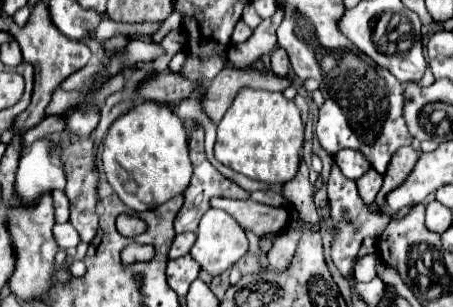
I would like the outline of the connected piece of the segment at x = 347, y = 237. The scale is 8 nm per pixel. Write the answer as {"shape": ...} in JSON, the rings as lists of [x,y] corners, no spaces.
{"shape":[[[332,166],[332,172],[330,172],[330,178],[328,178],[328,202],[330,202],[330,208],[332,208],[332,220],[334,220],[334,226],[336,226],[336,238],[332,242],[332,260],[336,264],[336,268],[348,276],[352,264],[354,264],[354,258],[358,254],[358,248],[362,244],[362,240],[368,236],[368,230],[384,230],[390,222],[390,218],[386,216],[372,216],[362,198],[358,196],[358,188],[356,188],[356,182],[354,180],[348,180],[346,176],[340,174],[340,170],[336,166]]]}

